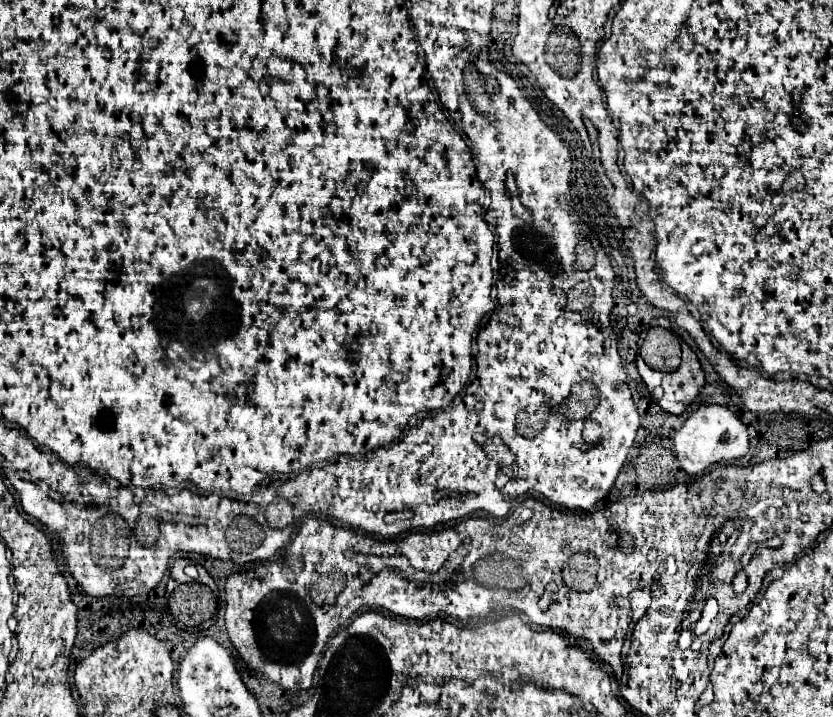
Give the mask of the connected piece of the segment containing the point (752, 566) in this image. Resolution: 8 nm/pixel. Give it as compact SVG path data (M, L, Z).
M761 547L758 549L749 564L745 567L745 571L749 578L748 586L745 594L751 601L759 594L764 577L778 564L774 562L774 548Z

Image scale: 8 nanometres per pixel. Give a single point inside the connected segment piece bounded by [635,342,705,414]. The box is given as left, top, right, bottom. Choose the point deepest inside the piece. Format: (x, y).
(680, 388)

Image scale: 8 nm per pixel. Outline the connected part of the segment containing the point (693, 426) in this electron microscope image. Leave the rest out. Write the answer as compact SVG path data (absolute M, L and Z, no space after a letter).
M719 404L701 406L697 412L693 412L685 424L675 434L675 456L681 464L681 468L687 474L701 474L709 470L713 464L727 464L733 460L739 460L749 450L749 434L745 424L727 408Z

